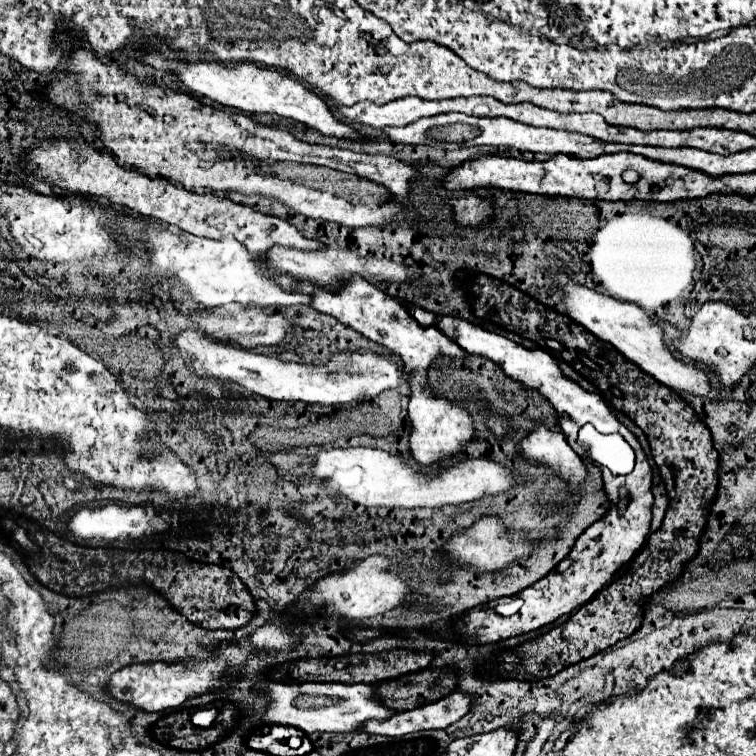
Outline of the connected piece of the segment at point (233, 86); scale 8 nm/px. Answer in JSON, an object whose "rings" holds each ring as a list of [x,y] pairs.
{"rings":[[[139,54],[139,58],[143,58],[143,62],[151,64],[153,68],[175,72],[191,92],[195,92],[199,96],[207,96],[213,102],[231,106],[245,114],[263,114],[263,112],[279,114],[279,116],[303,122],[303,124],[319,130],[321,134],[337,136],[337,138],[359,140],[363,136],[357,130],[351,130],[345,122],[339,122],[337,118],[333,118],[333,114],[323,98],[319,98],[315,92],[307,90],[299,80],[291,80],[291,78],[283,76],[281,72],[259,68],[249,62],[229,68],[229,66],[223,66],[217,62],[197,62],[197,64],[181,64],[175,60],[169,62],[161,54]]]}

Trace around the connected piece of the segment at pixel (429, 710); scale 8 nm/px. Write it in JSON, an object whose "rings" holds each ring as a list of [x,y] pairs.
{"rings":[[[453,692],[447,698],[441,698],[433,704],[425,704],[409,712],[397,712],[393,718],[385,722],[369,720],[363,724],[363,732],[371,732],[379,736],[403,736],[419,730],[447,728],[453,722],[461,720],[471,708],[473,702],[467,692]]]}

